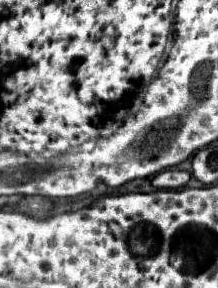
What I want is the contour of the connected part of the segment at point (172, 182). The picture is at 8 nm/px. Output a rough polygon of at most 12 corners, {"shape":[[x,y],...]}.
{"shape":[[185,170],[159,172],[155,188],[183,188],[191,174]]}

